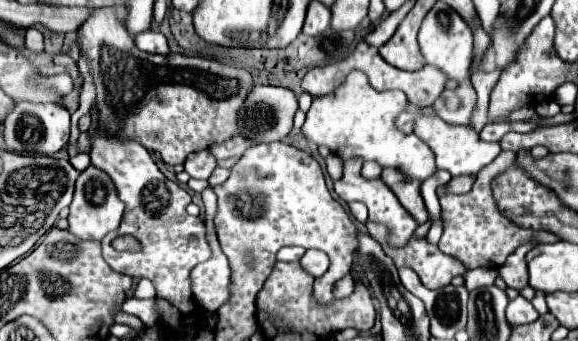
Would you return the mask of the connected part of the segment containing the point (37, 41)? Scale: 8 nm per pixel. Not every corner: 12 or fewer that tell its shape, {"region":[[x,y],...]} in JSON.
{"region":[[34,27],[28,28],[25,46],[31,51],[44,50],[44,38]]}

